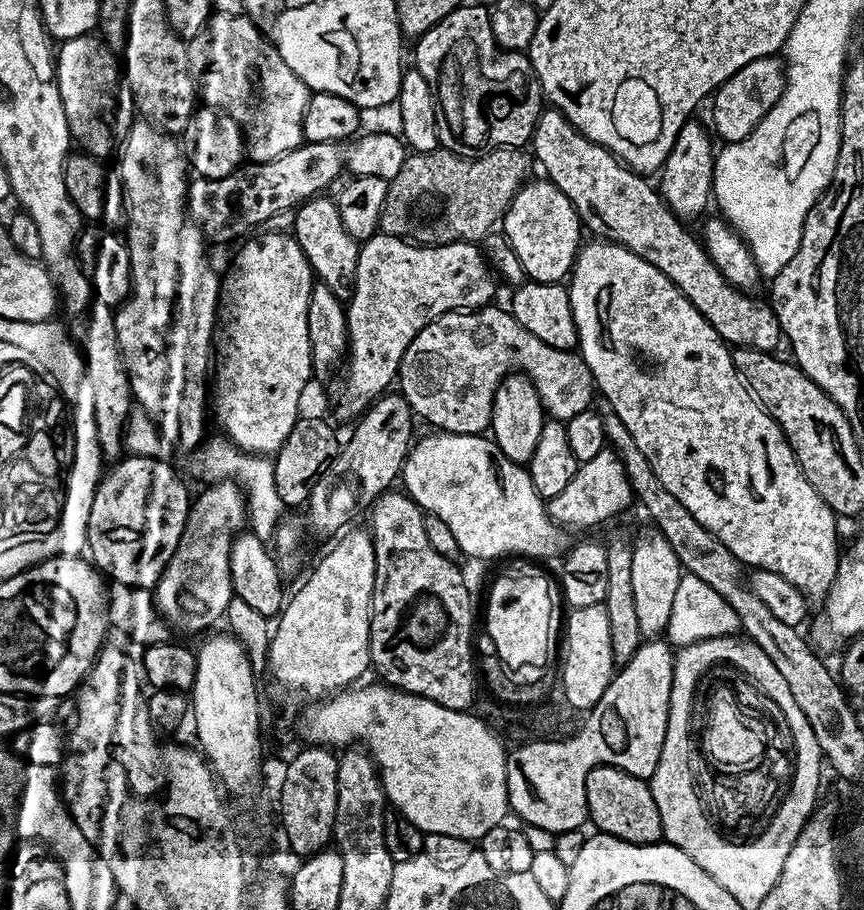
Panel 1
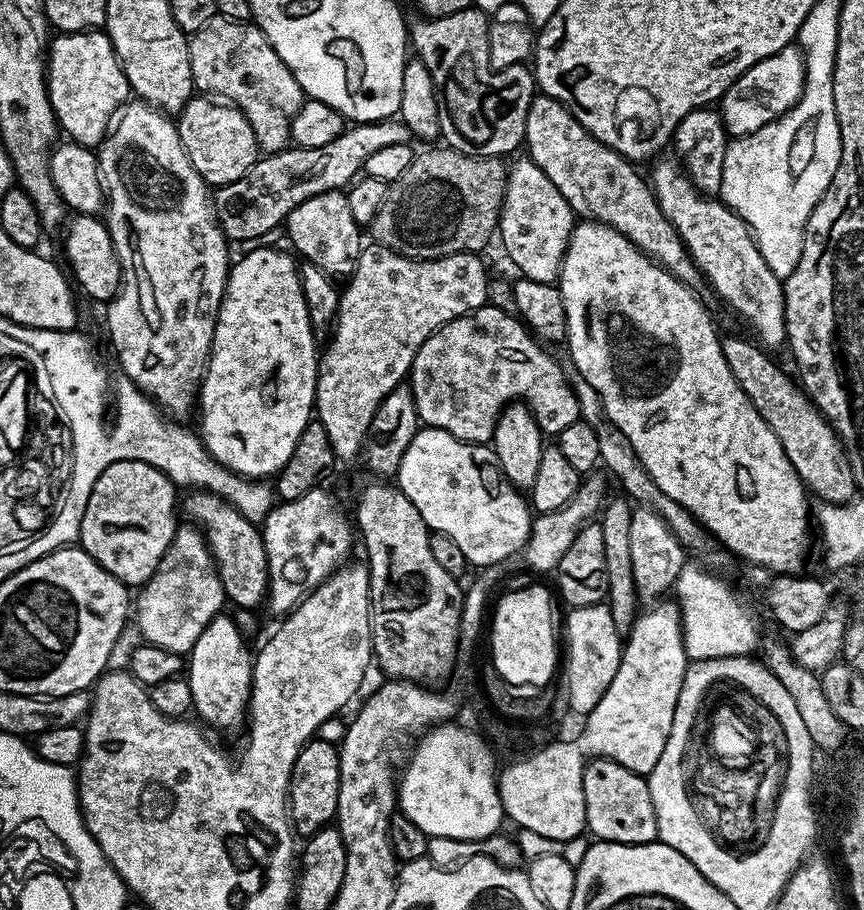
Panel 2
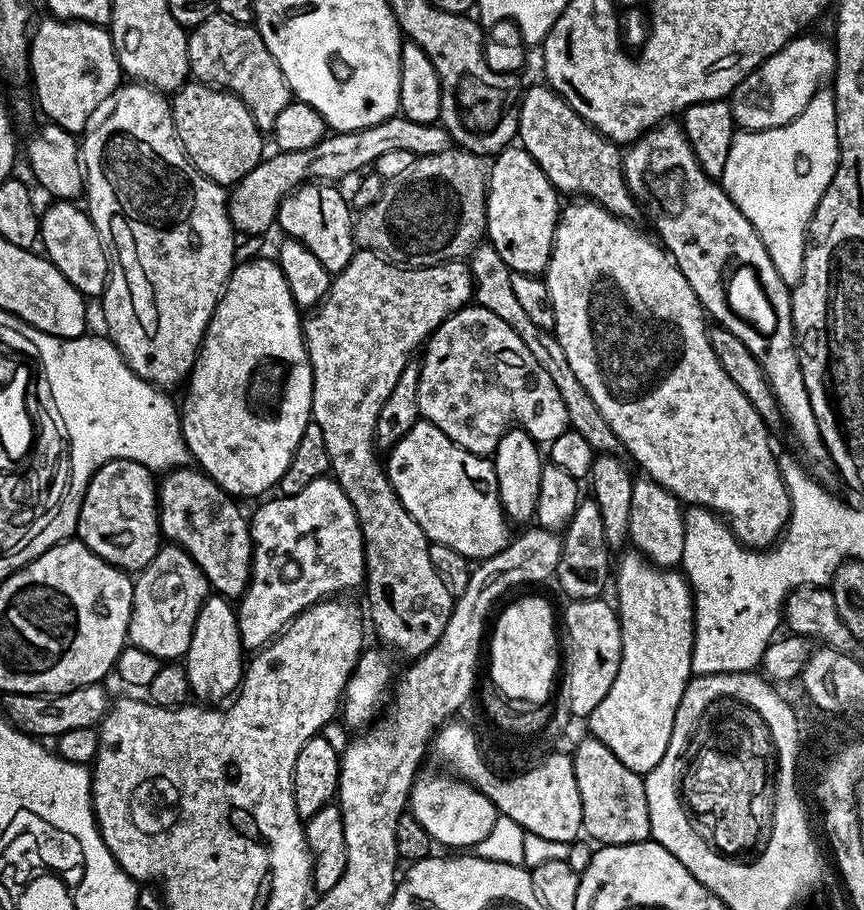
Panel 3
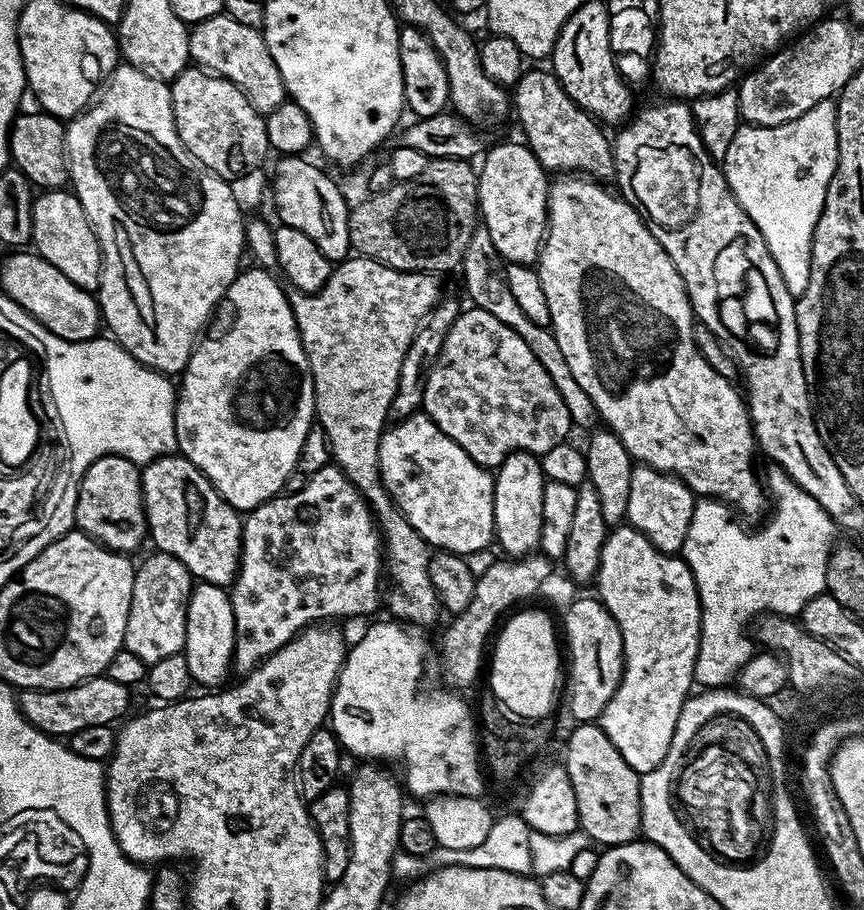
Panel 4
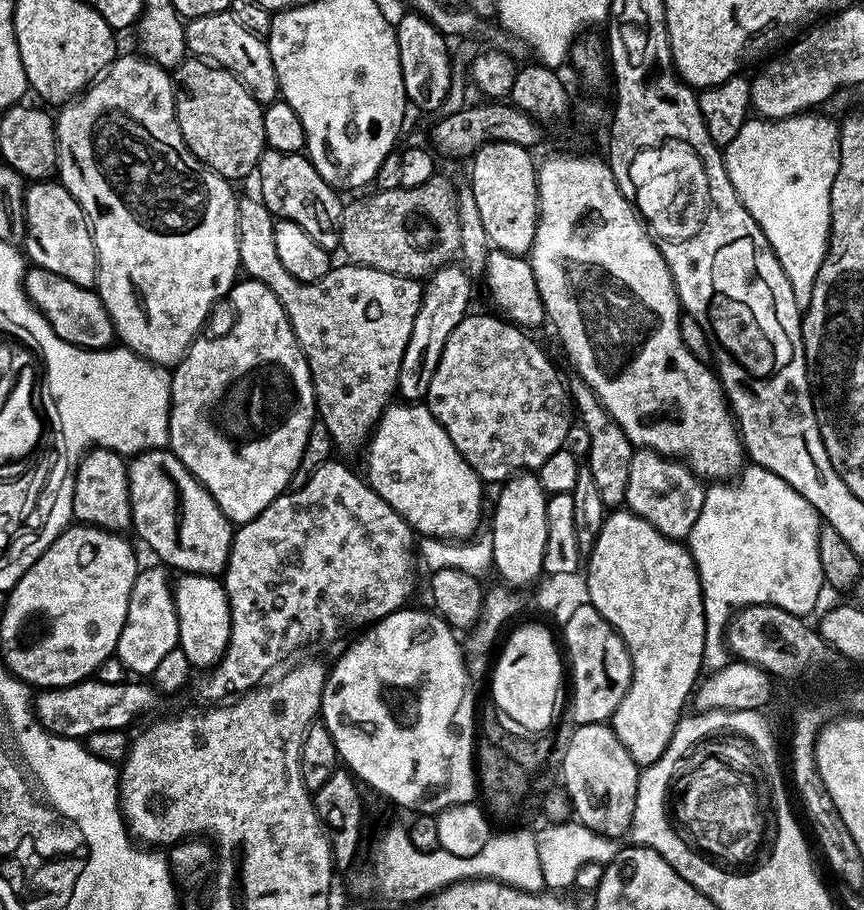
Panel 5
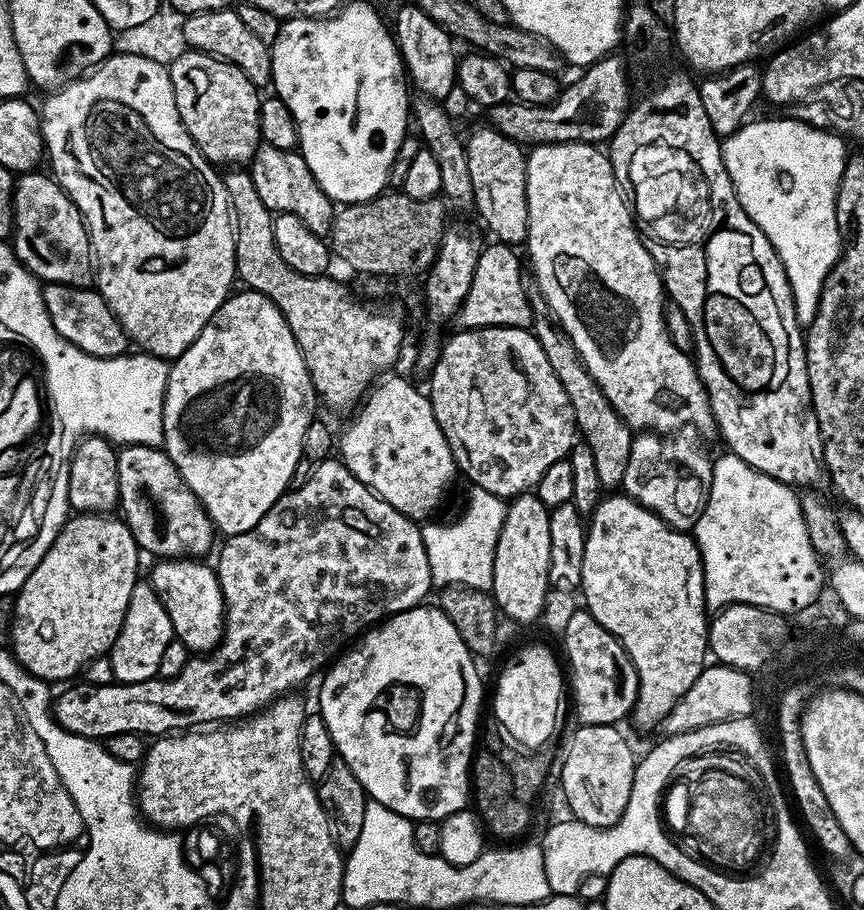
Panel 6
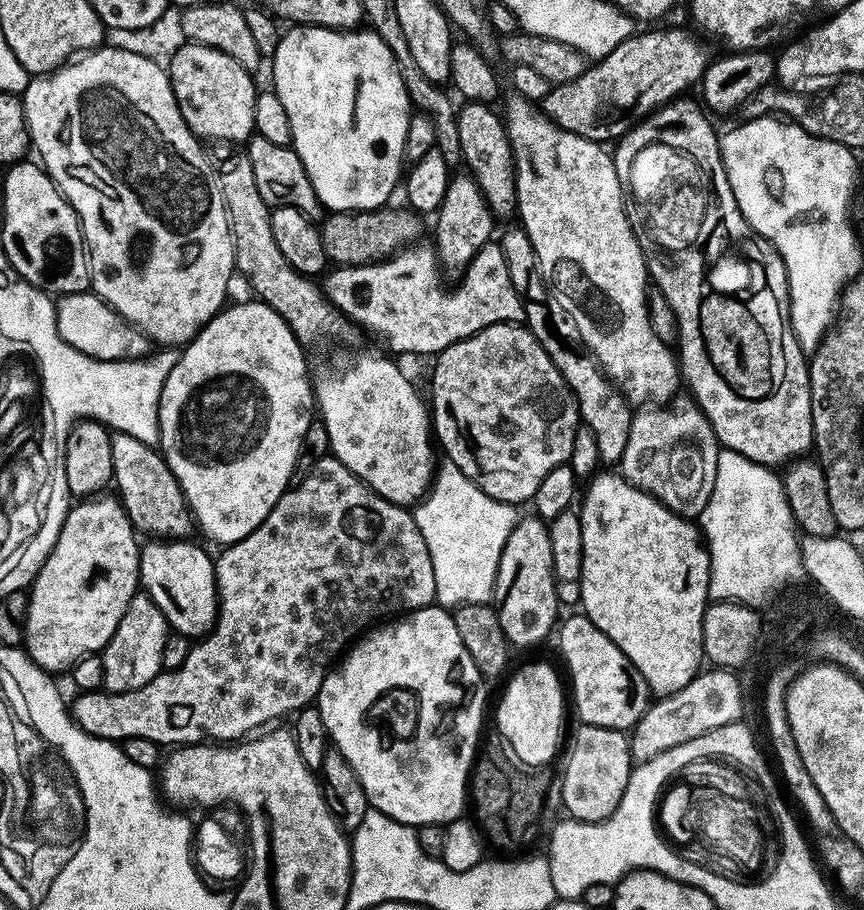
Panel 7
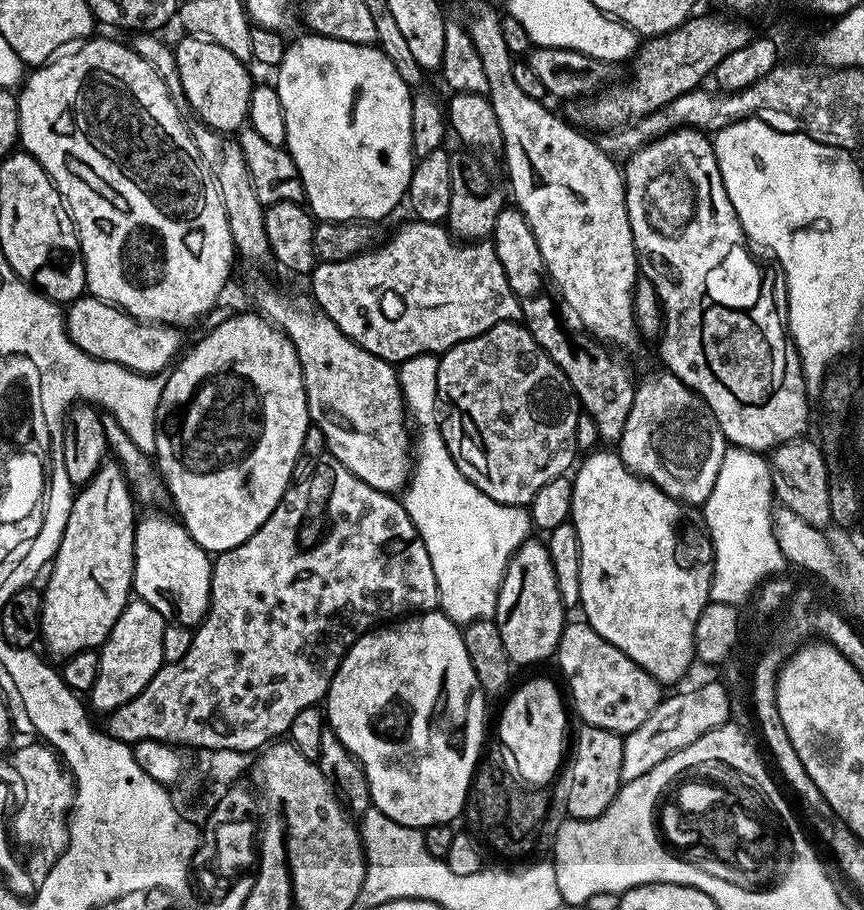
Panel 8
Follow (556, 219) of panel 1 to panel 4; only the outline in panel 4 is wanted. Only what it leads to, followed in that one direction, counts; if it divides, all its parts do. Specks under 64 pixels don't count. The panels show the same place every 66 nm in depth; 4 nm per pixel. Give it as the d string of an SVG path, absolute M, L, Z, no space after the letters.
M527 143L496 144L483 153L484 165L478 168L479 219L486 230L490 230L490 239L494 241L494 250L498 250L500 259L508 264L535 265L540 258L540 249L544 247L544 238L548 230L548 189L549 173L540 165L536 155Z

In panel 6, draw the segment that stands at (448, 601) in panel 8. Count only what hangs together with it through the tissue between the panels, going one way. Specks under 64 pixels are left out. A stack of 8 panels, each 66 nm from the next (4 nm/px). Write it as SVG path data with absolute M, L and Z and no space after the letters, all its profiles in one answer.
M473 487L471 491L464 504L464 513L457 520L449 524L428 522L420 529L433 585L481 590L492 587L494 550L498 546L498 534L502 534L506 504L501 497L481 488Z

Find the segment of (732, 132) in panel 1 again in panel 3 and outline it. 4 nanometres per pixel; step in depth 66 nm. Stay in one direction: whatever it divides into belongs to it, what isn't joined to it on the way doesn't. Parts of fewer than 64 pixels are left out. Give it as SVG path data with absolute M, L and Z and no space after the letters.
M800 34L782 50L766 58L734 89L730 97L732 117L741 129L761 132L777 128L802 114L815 92L821 91L820 84L829 79L836 70L836 50L831 43L816 36Z

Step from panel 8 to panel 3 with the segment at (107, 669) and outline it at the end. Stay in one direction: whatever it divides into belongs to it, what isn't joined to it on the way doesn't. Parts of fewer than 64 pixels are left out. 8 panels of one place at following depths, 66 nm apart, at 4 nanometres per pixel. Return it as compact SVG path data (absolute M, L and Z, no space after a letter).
M168 542L140 569L132 585L132 617L128 623L131 647L146 650L162 662L176 662L187 653L194 622L210 595L208 580L194 558L179 544Z

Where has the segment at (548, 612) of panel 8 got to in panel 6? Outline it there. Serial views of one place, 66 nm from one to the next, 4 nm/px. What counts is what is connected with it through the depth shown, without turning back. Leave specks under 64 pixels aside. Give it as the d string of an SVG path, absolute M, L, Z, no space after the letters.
M534 494L515 497L507 505L502 534L494 550L494 574L490 595L497 609L516 624L532 624L544 612L550 585L550 518L549 509Z

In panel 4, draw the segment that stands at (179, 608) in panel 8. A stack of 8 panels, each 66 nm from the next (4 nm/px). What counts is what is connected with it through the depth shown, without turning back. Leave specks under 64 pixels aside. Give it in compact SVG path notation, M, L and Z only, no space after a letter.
M197 583L192 590L192 596L188 600L188 609L186 610L186 638L184 639L184 657L186 658L186 662L190 666L190 674L192 675L193 681L197 685L200 684L216 684L212 686L220 686L225 683L223 682L224 679L228 676L228 668L229 672L230 669L233 667L232 663L232 651L234 650L234 642L236 641L236 631L234 630L234 610L232 609L232 598L231 595L223 587L218 585L212 584L205 584L205 583Z

